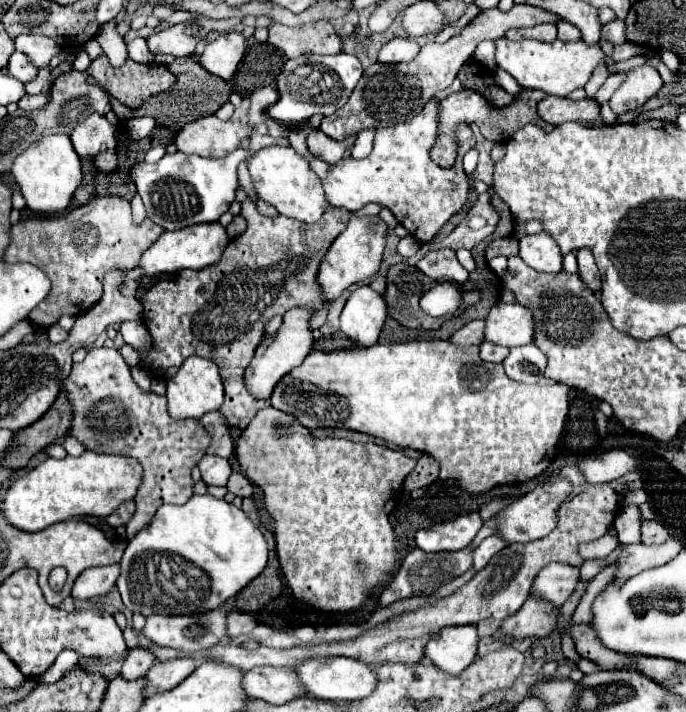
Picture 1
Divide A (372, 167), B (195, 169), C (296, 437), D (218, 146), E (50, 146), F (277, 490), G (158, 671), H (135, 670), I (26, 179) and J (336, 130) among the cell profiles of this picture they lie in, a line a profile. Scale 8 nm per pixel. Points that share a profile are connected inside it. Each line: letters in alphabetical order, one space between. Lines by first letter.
A
B
C F
D
E I
G
H
J

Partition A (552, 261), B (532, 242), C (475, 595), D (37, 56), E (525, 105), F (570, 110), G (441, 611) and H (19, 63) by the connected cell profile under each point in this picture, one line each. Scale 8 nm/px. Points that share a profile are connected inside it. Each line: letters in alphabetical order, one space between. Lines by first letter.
A B
C G
D
E
F
H

